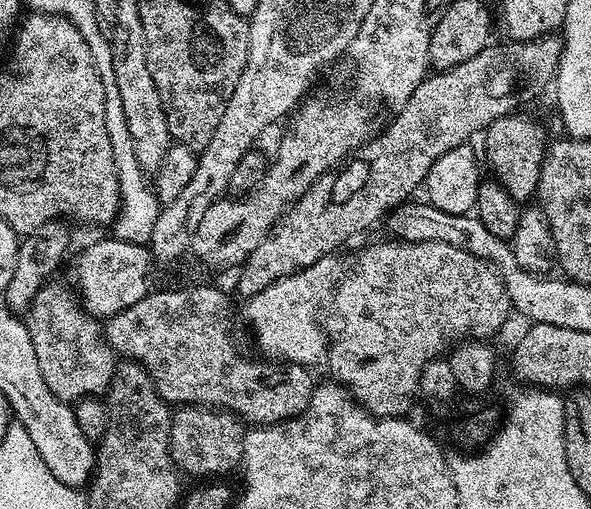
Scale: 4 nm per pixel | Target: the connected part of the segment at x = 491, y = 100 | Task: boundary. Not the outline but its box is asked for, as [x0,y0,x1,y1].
[239,35,562,287]

